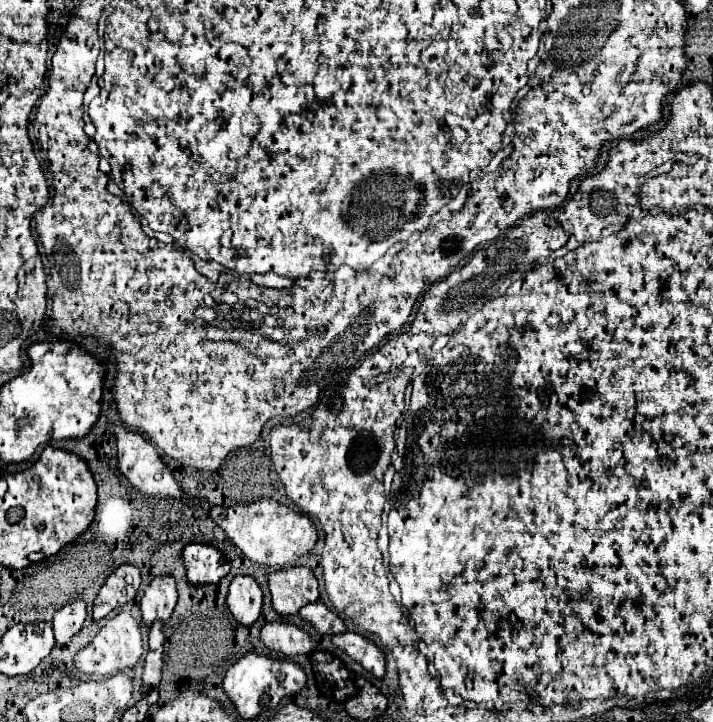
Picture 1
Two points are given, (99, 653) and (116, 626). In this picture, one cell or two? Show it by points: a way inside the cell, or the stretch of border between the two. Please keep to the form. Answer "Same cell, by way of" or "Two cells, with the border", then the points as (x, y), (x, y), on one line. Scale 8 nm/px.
Same cell, by way of (107, 647)

